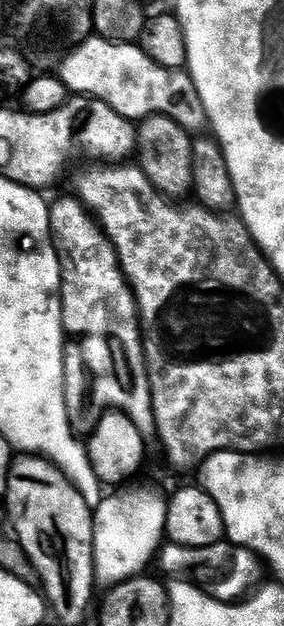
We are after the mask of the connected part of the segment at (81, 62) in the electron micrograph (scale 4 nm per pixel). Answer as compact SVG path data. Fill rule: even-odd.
M95 36L87 38L81 46L68 51L68 57L58 67L58 77L73 95L102 100L129 120L161 114L189 132L200 132L196 130L209 125L192 75L183 69L159 66L136 44L107 42Z

